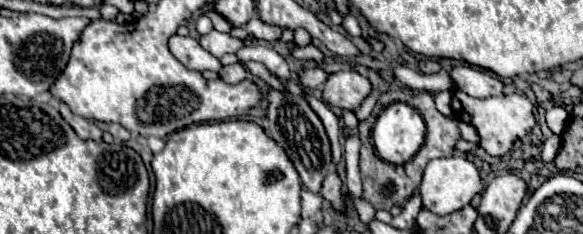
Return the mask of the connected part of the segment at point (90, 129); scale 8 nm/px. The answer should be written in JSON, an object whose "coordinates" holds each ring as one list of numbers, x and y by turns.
{"coordinates":[[65,103,59,105,59,111,61,111,63,119,67,119,67,123,75,129,75,133,77,133,81,139,95,139,95,141,101,141,101,133,103,133,103,131,101,131,93,121,71,113,71,109,69,109]]}

